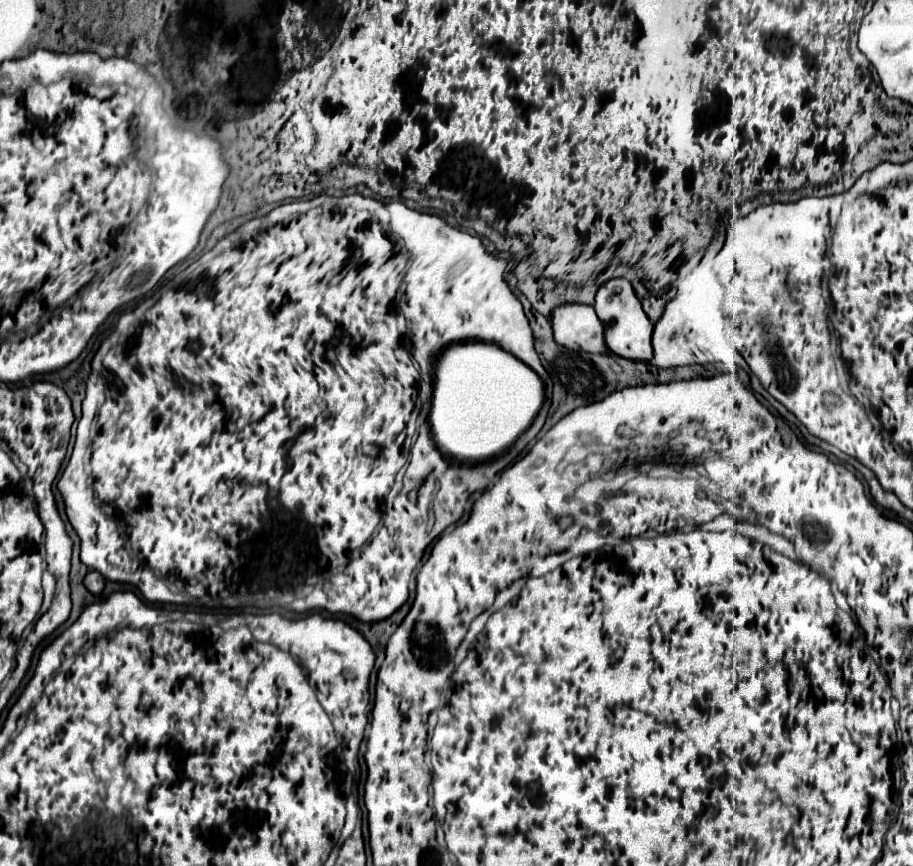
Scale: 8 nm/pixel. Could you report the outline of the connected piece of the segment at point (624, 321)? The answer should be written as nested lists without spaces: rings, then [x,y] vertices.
[[[611,279],[603,283],[595,295],[595,311],[597,315],[607,323],[605,339],[609,349],[625,359],[637,359],[637,361],[651,361],[653,359],[653,349],[651,349],[651,333],[653,333],[653,323],[641,309],[639,299],[635,297],[633,287],[629,285],[627,279]]]

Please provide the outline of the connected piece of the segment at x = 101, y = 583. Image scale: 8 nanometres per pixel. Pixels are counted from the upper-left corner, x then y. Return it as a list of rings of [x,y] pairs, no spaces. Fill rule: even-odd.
[[[87,573],[85,577],[85,587],[93,593],[93,595],[101,595],[103,587],[105,587],[105,579],[101,577],[101,573]]]

